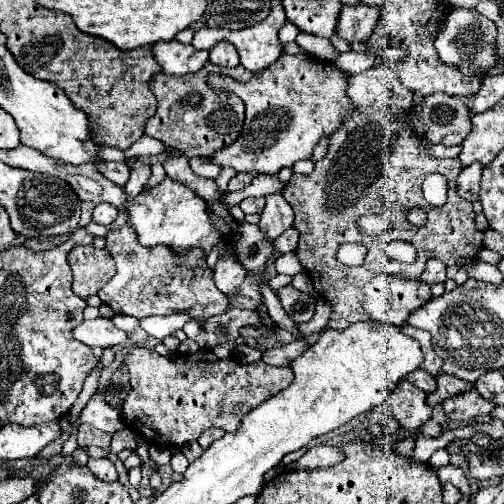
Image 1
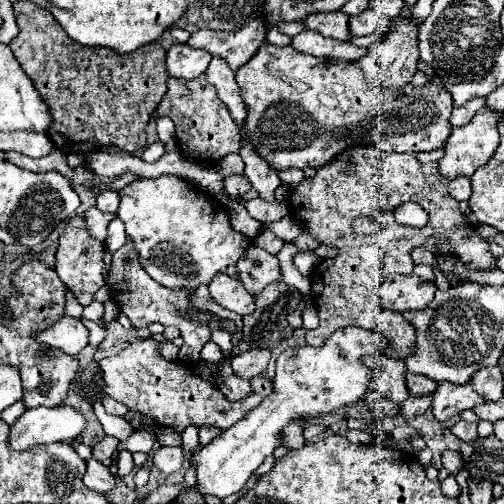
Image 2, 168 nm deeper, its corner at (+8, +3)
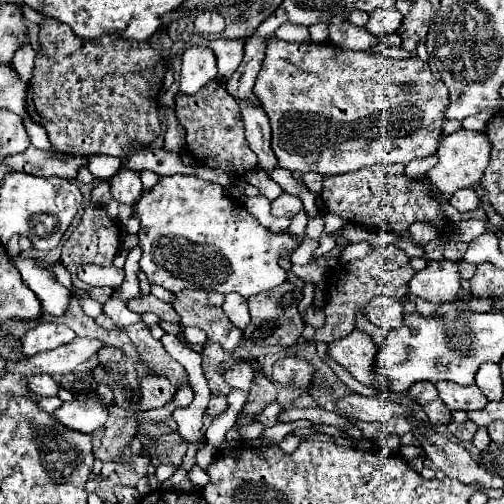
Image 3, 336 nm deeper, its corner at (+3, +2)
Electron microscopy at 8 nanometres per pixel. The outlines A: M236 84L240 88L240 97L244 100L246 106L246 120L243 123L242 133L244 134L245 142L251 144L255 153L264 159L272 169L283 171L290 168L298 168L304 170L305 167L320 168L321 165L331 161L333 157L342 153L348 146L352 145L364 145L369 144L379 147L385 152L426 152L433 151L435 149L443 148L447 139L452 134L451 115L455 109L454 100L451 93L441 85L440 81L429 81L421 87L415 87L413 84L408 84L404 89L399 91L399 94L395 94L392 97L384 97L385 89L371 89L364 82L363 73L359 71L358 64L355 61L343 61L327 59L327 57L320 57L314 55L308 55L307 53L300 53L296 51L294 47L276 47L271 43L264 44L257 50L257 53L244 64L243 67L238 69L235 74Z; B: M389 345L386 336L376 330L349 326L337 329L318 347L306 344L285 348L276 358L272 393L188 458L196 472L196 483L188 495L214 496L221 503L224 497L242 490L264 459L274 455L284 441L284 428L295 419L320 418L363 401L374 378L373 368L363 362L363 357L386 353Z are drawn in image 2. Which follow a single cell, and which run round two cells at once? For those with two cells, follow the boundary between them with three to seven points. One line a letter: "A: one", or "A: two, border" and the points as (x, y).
A: one
B: one

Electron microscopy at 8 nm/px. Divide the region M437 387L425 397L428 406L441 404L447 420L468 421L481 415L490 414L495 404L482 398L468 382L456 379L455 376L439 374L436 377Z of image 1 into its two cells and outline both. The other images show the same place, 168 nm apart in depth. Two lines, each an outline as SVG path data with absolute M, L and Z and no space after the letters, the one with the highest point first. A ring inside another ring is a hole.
M439 374L436 377L437 387L433 392L430 392L425 397L428 406L433 407L438 404L444 403L448 397L457 396L462 392L467 391L468 388L472 387L468 382L464 380L456 379L455 376L449 376L446 374Z
M470 387L462 394L448 397L447 400L444 400L441 407L443 407L448 421L468 421L484 414L490 414L495 404L491 404L491 402L482 398L482 395L476 391L476 388Z

